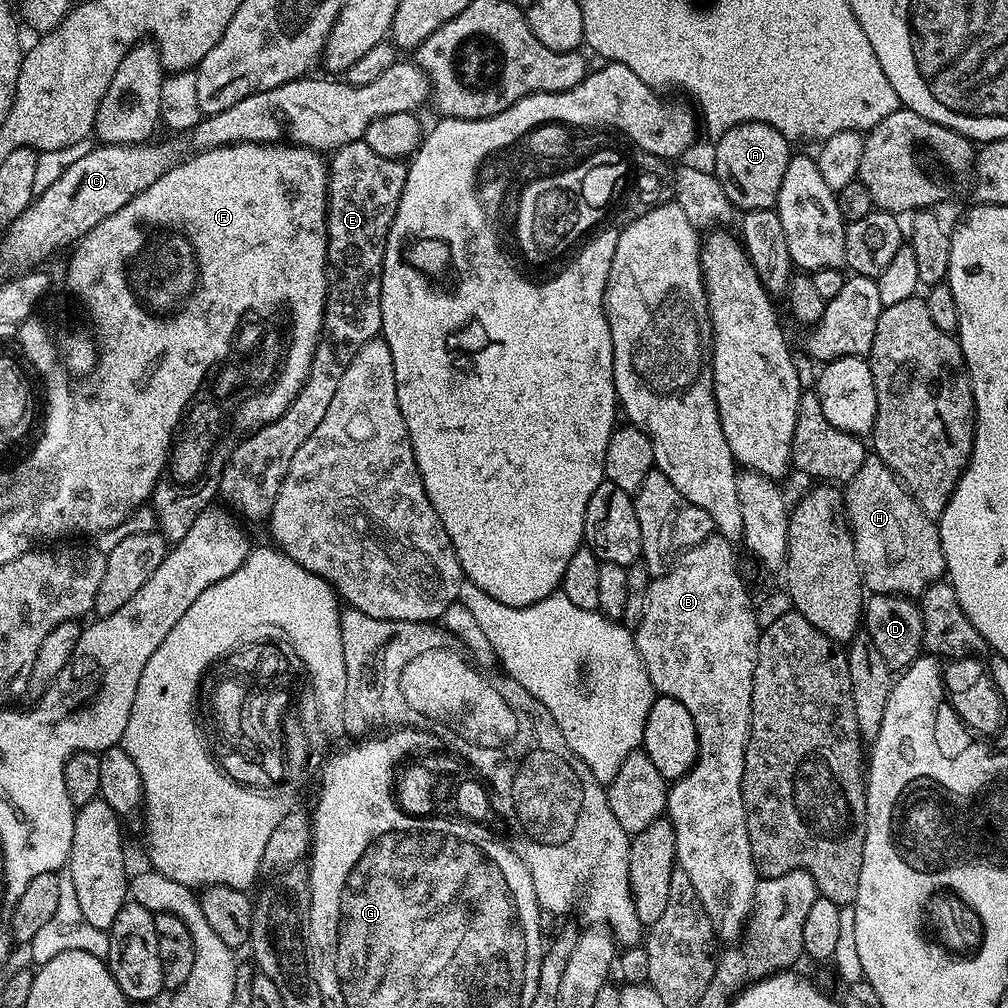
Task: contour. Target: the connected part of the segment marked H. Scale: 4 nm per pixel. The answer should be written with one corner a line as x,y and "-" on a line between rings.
874,454
862,462
862,470
847,481
844,493
844,511
852,530
854,554
860,567
860,579
869,593
889,592
895,596
920,597
929,584
935,584
945,575
944,555
937,521
918,506
918,502
903,482

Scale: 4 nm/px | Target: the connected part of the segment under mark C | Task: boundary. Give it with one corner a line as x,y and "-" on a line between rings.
156,143
95,146
73,164
66,165
64,173
45,192
43,189
32,205
7,227
5,258
21,264
24,270
43,265
40,263
51,252
75,245
77,240
94,230
98,222
122,210
126,202
142,194
148,186
154,186
154,182
178,164
176,152
170,145

